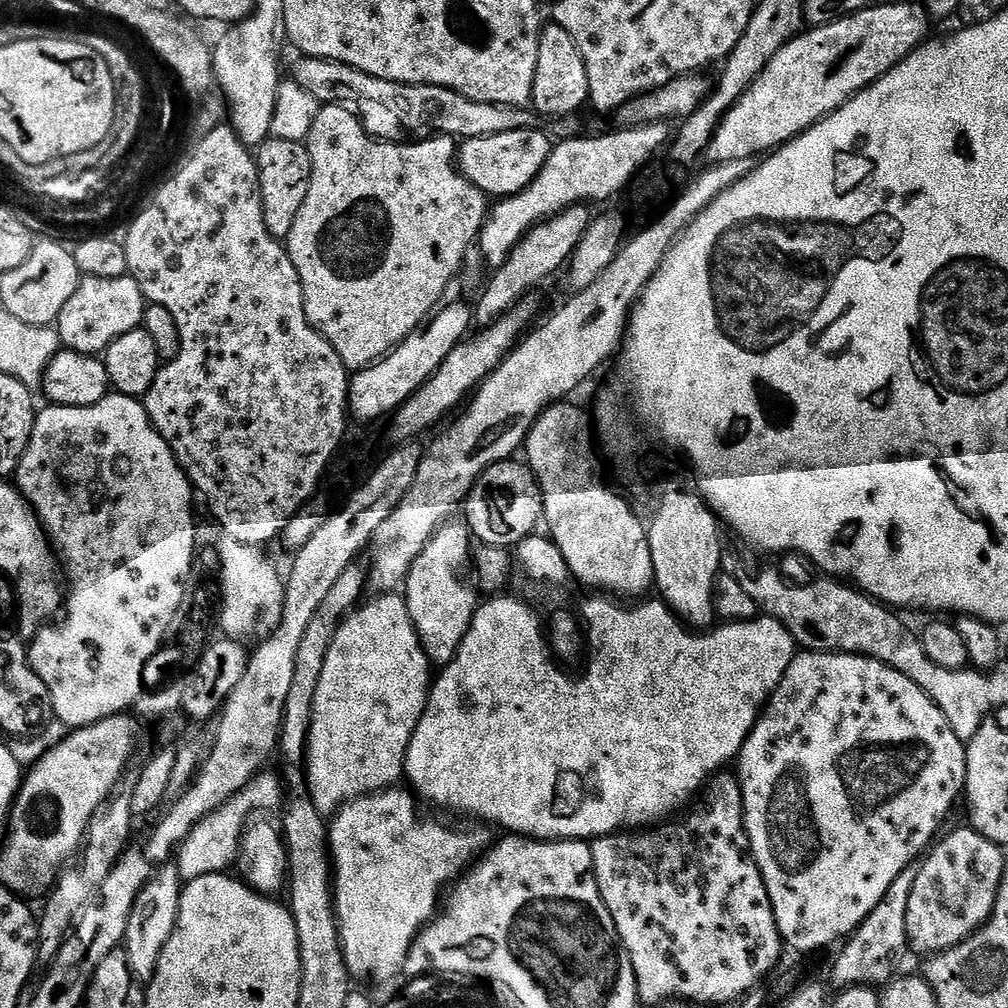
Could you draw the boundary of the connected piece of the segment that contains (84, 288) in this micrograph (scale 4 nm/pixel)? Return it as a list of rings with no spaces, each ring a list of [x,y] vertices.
[[[85,276],[81,279],[78,290],[66,306],[54,325],[60,336],[61,345],[67,351],[83,356],[100,356],[122,334],[130,334],[144,323],[146,301],[140,283],[133,276],[118,278],[94,278]]]

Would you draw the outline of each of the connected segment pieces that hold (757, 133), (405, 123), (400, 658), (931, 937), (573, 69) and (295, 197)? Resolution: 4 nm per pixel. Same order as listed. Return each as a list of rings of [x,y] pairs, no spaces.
[[[880,4],[869,6],[852,16],[843,16],[833,24],[822,24],[809,27],[809,32],[793,35],[792,39],[770,58],[762,74],[734,102],[734,106],[722,118],[718,130],[708,143],[707,159],[712,164],[734,162],[735,160],[751,161],[752,156],[761,157],[771,154],[783,144],[789,144],[795,136],[800,136],[806,129],[813,128],[820,120],[825,120],[832,112],[837,112],[848,100],[859,92],[866,91],[878,78],[882,78],[898,62],[902,62],[912,51],[924,43],[926,20],[919,11],[908,4]]]
[[[305,55],[299,59],[294,83],[306,94],[313,96],[321,106],[341,104],[343,108],[352,109],[360,117],[365,132],[381,142],[400,142],[405,138],[429,136],[451,136],[466,141],[506,134],[510,130],[527,128],[533,123],[533,113],[524,108],[474,102],[454,90],[433,84],[399,84],[374,78],[362,70],[339,64],[336,60]]]
[[[380,594],[372,599],[376,600],[361,603],[345,619],[338,633],[342,644],[344,640],[344,668],[324,668],[318,694],[314,694],[306,771],[308,792],[322,814],[336,814],[360,797],[401,783],[410,738],[422,718],[434,683],[434,665],[410,622],[403,595]]]
[[[971,826],[963,827],[957,832],[950,833],[948,837],[945,835],[927,853],[926,859],[919,865],[920,873],[914,882],[914,890],[910,890],[910,906],[906,906],[908,947],[913,953],[921,952],[924,958],[952,951],[964,940],[969,940],[978,929],[984,927],[995,910],[999,884],[1006,874],[1004,856],[1000,853],[1003,852],[1001,845],[982,838],[982,834],[975,832]]]
[[[549,23],[541,27],[531,107],[544,116],[572,116],[583,104],[589,103],[589,90],[590,82],[586,78],[586,66],[582,62],[582,56],[578,54],[578,48],[573,44],[573,39],[557,24]]]
[[[269,138],[255,149],[254,159],[260,171],[260,201],[266,230],[275,240],[287,241],[290,230],[294,230],[294,218],[298,218],[298,210],[306,202],[306,190],[310,190],[312,163],[307,143]]]

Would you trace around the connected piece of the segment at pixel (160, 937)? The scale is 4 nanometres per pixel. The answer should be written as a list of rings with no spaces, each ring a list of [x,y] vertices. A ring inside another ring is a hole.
[[[167,864],[152,876],[151,882],[136,896],[122,947],[126,953],[132,979],[137,983],[147,984],[156,973],[158,958],[177,924],[183,885],[184,882],[180,878],[177,867],[174,864]]]

